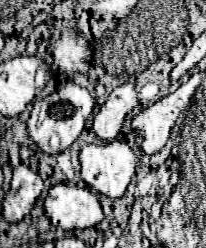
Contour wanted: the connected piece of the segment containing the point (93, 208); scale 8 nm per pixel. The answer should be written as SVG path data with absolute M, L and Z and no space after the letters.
M53 185L43 201L45 215L61 229L87 229L103 221L99 199L87 187Z

